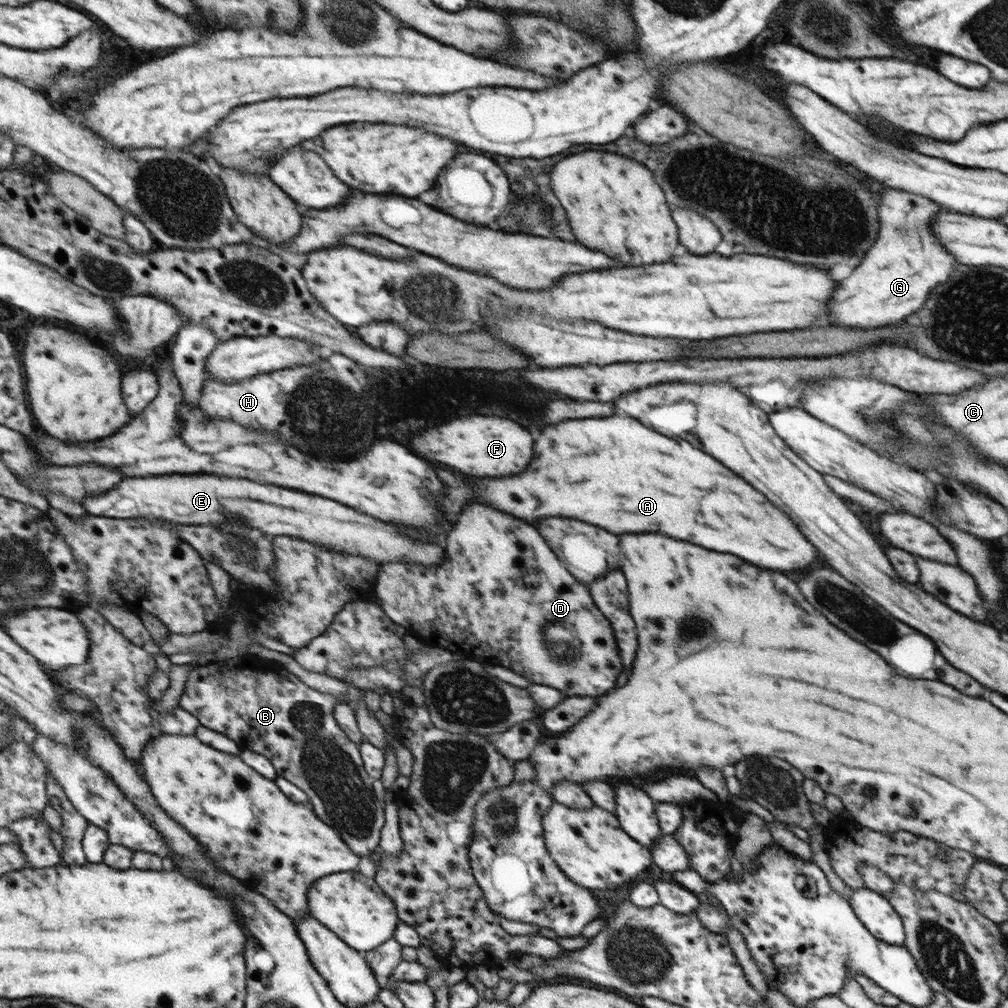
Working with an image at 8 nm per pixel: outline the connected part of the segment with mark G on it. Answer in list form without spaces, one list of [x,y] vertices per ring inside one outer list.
[[[896,188],[879,190],[880,231],[869,248],[869,260],[861,268],[853,268],[851,276],[841,280],[837,296],[833,296],[833,312],[829,314],[837,324],[877,328],[903,320],[919,310],[935,286],[943,284],[955,266],[955,257],[931,233],[929,222],[937,212],[950,210],[912,192]]]

